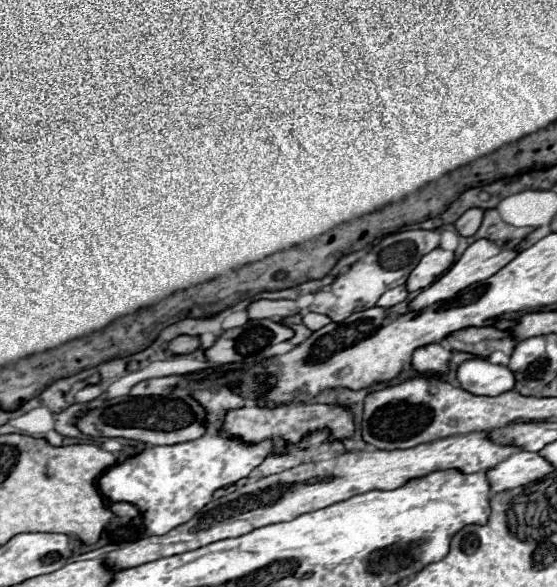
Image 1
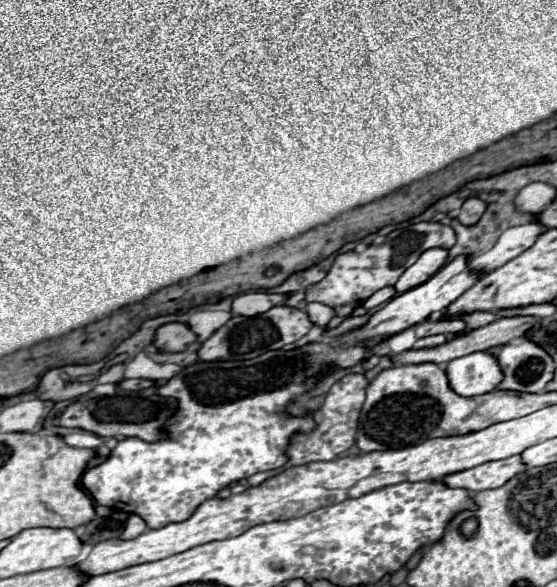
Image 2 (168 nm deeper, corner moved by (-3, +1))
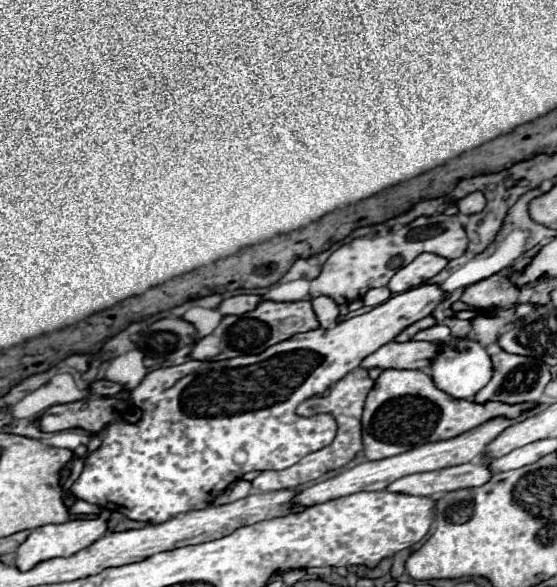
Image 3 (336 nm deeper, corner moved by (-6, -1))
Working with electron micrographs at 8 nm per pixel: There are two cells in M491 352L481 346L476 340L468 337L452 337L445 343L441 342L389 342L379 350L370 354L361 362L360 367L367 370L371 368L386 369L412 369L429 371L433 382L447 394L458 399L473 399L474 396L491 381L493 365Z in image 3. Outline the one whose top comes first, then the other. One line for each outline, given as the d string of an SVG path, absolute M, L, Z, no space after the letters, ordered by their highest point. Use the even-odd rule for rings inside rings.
M452 337L444 343L444 350L433 359L428 371L433 382L453 398L473 399L493 377L490 355L490 350L481 346L476 340L468 337Z
M389 342L370 354L361 362L360 367L386 369L412 369L428 371L433 359L444 350L441 342Z

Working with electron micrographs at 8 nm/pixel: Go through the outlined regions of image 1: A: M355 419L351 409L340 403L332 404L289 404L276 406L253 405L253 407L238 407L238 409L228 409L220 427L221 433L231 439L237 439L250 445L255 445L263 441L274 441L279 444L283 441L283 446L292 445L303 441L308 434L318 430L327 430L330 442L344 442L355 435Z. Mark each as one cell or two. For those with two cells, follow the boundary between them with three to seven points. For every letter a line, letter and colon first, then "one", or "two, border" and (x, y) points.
A: one

